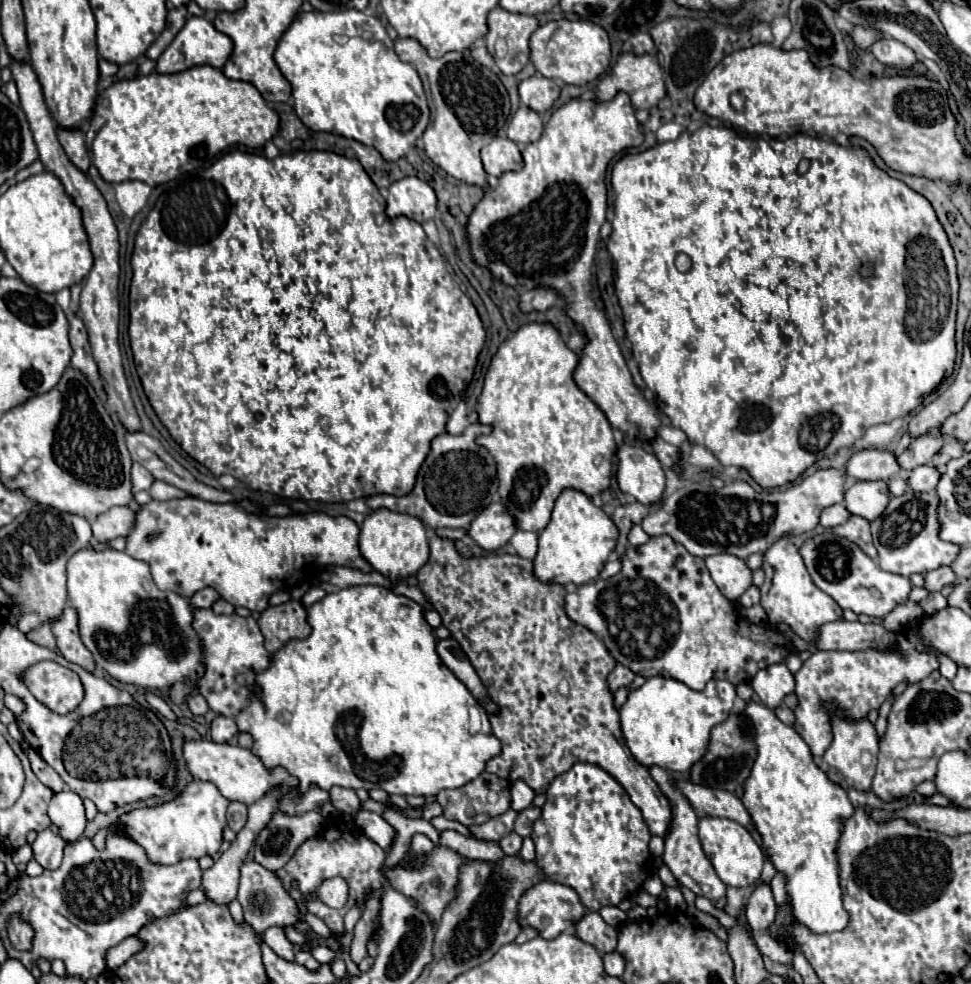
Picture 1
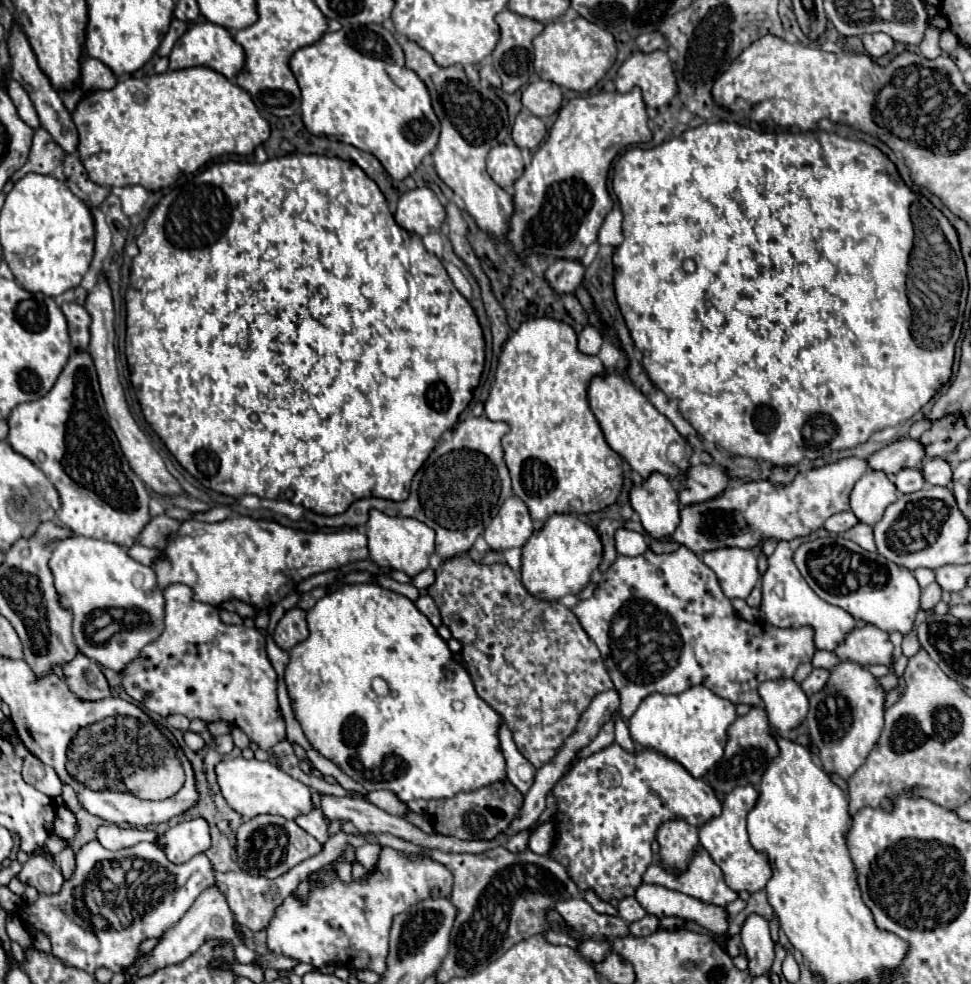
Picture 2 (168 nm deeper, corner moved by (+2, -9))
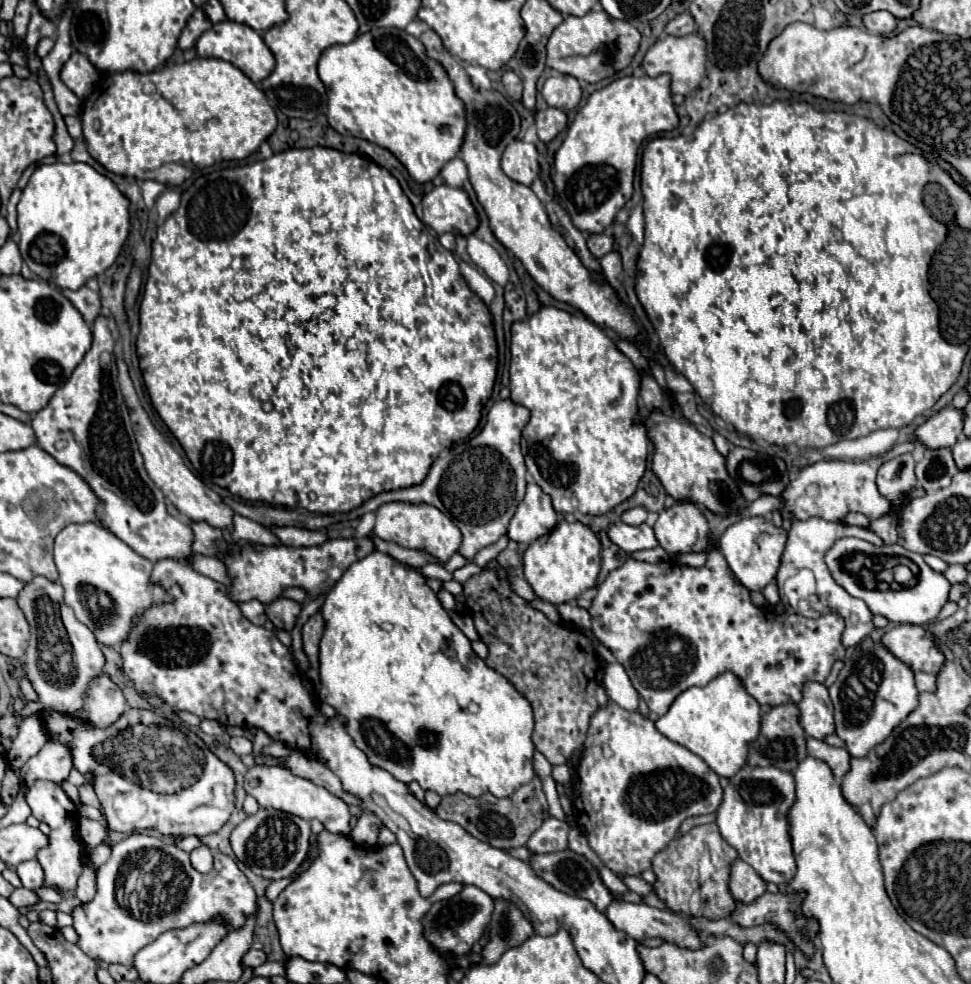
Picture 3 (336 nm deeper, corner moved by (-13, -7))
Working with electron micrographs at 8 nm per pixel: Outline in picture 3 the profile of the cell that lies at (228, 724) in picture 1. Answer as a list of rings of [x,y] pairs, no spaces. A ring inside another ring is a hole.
[[[232,737],[230,739],[230,749],[240,757],[248,755],[248,753],[252,753],[252,741],[248,737]]]

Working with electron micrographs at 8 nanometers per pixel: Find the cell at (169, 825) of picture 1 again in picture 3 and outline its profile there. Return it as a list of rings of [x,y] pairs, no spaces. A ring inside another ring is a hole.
[[[204,845],[196,847],[192,853],[190,853],[190,859],[192,859],[192,865],[200,871],[200,873],[208,873],[212,869],[212,851]]]

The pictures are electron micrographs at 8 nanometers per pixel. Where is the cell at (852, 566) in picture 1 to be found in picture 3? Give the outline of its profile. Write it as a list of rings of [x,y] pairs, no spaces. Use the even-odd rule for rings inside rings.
[[[846,537],[838,539],[824,555],[826,567],[832,573],[834,581],[846,589],[852,597],[862,599],[874,615],[882,615],[892,623],[912,623],[926,625],[938,615],[938,611],[948,601],[950,583],[942,573],[932,571],[924,559],[900,545],[882,545],[876,547],[864,539]],[[906,565],[910,571],[906,583],[894,581],[894,567]]]

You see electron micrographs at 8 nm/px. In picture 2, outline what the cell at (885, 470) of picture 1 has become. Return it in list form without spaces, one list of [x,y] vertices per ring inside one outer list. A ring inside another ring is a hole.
[[[897,439],[869,457],[871,469],[883,469],[887,475],[899,473],[905,467],[917,467],[925,457],[925,447],[919,439]]]

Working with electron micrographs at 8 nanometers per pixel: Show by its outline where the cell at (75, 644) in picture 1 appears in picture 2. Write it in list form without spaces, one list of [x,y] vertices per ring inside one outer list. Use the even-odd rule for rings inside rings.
[[[77,655],[71,663],[63,667],[65,683],[69,685],[71,693],[81,701],[99,701],[109,697],[109,685],[101,671],[101,667],[87,659],[85,655]]]

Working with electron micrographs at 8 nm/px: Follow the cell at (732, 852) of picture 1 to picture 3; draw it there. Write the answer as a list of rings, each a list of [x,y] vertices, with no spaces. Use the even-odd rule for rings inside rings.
[[[742,767],[724,789],[722,805],[716,813],[716,825],[722,839],[738,851],[738,859],[748,863],[766,883],[776,883],[778,887],[786,885],[796,873],[796,861],[792,857],[792,843],[788,835],[788,807],[794,803],[794,779],[792,773],[776,771],[776,767]]]

